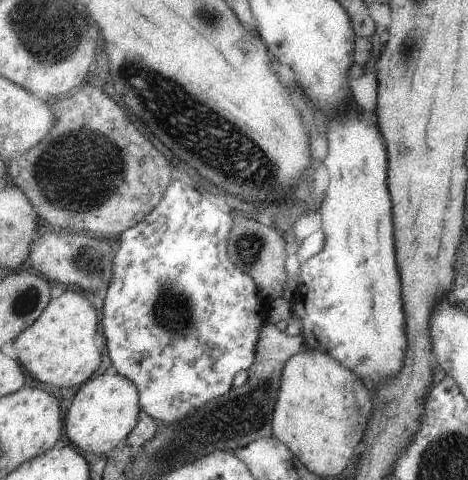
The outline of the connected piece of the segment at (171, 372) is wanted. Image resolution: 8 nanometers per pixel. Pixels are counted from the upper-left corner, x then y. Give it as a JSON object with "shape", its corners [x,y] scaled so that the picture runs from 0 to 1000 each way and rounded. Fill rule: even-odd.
{"shape":[[[374,377],[355,400],[353,413],[299,465],[269,479],[256,492],[256,517],[241,540],[239,583],[222,623],[220,679],[229,702],[229,729],[237,758],[250,777],[282,792],[301,815],[301,850],[346,890],[385,881],[447,835],[487,821],[504,783],[530,773],[549,750],[549,719],[558,708],[562,681],[573,671],[573,625],[558,617],[547,579],[511,563],[489,529],[489,488],[498,479],[500,446],[491,431],[474,429],[442,404],[427,404],[415,388]]]}

